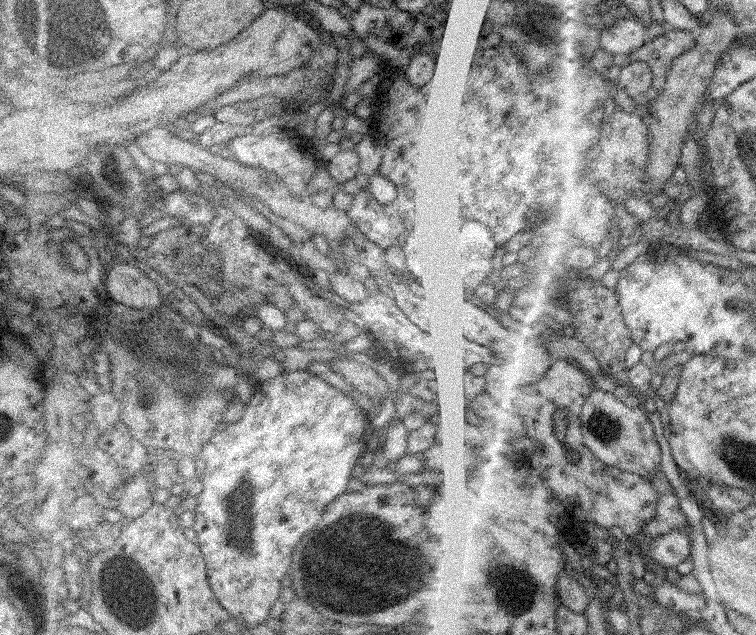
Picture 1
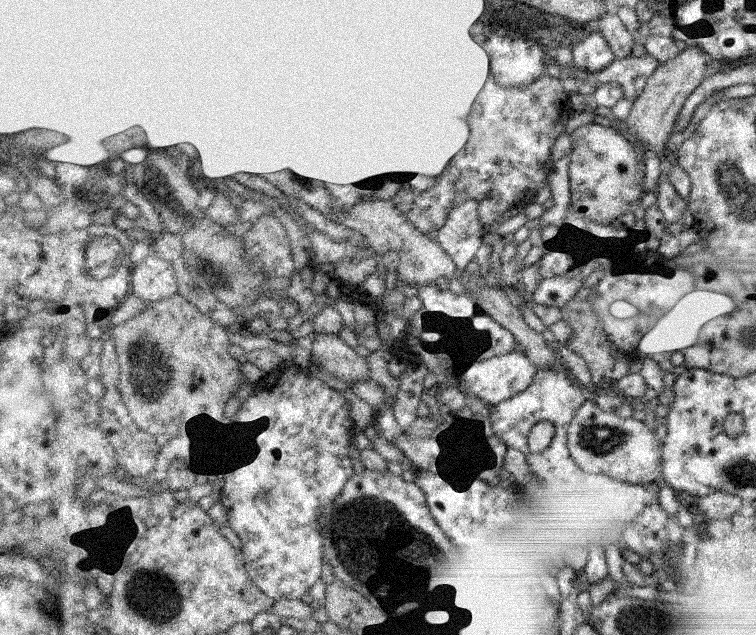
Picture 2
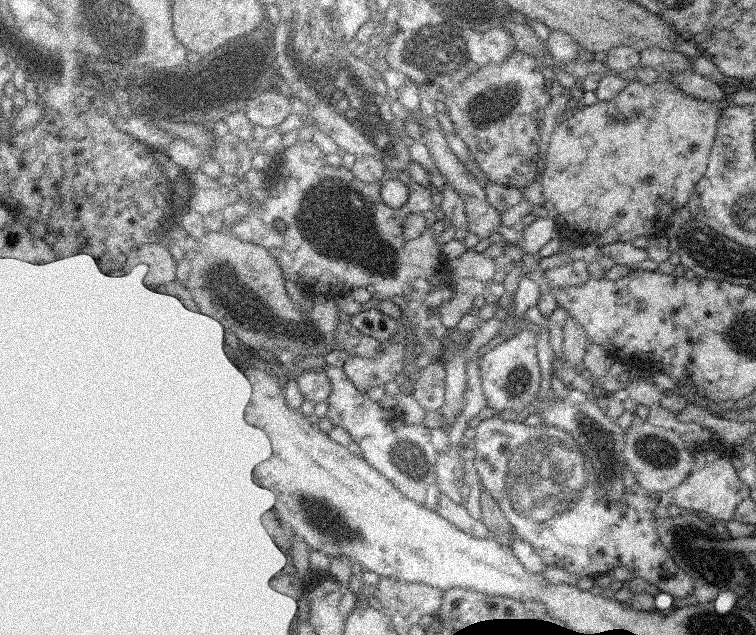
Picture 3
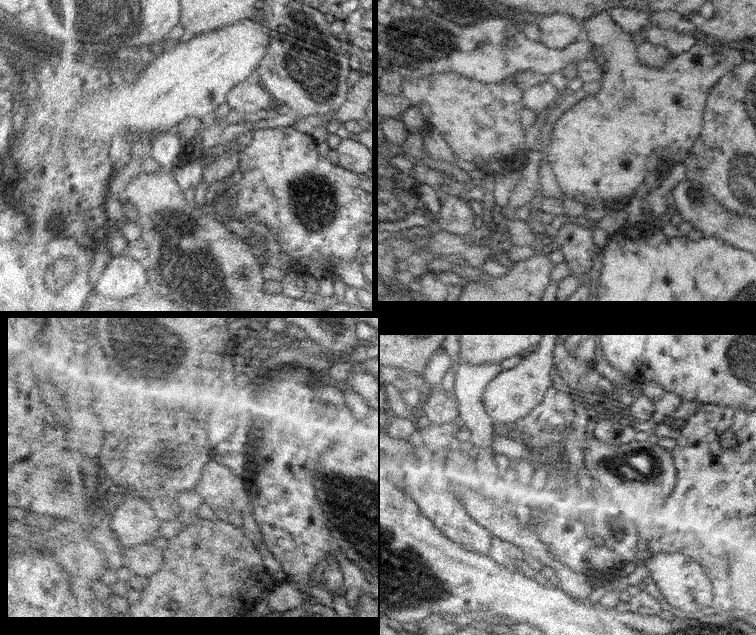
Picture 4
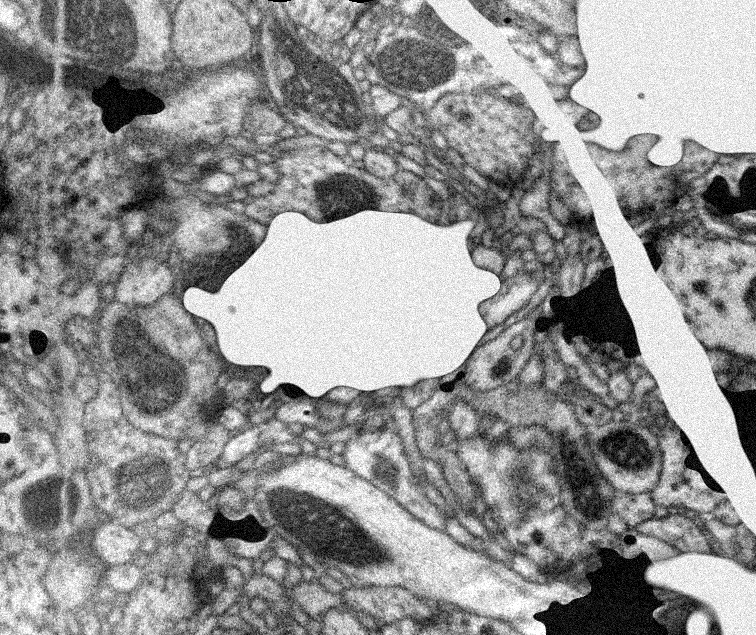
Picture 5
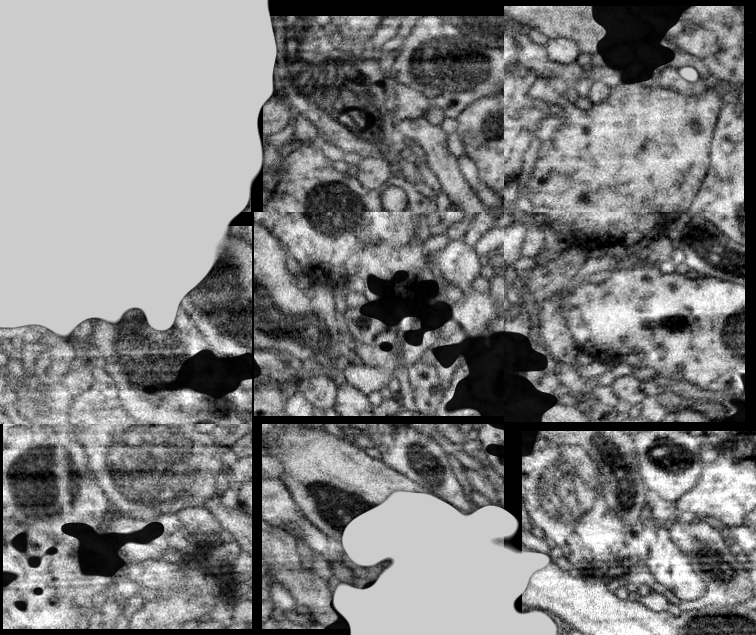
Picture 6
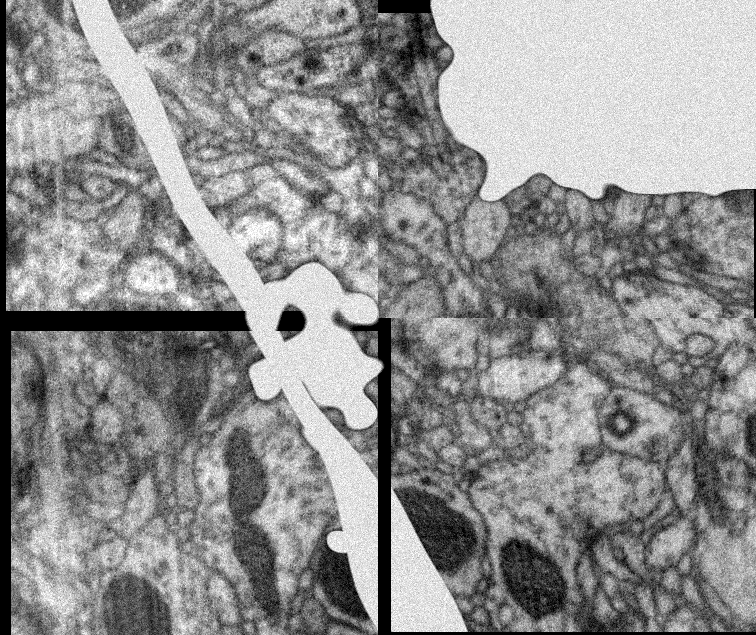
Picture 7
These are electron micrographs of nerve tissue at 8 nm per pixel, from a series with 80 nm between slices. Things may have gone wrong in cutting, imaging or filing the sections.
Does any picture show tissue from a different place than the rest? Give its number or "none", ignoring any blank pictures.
none

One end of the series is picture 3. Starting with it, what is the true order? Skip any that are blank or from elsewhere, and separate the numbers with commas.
3, 6, 5, 4, 2, 1, 7

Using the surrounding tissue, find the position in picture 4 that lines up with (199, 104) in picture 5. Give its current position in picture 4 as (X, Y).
(195, 76)

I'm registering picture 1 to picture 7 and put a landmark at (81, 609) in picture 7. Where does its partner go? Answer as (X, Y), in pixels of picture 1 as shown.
(72, 577)

